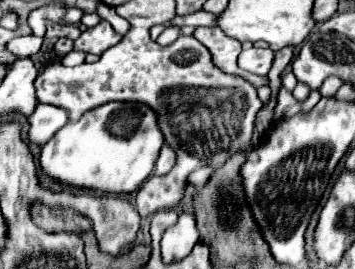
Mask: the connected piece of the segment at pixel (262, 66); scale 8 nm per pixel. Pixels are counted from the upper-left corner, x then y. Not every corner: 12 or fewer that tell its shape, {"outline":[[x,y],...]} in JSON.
{"outline":[[250,48],[238,58],[238,66],[266,76],[274,62],[270,48]]}

